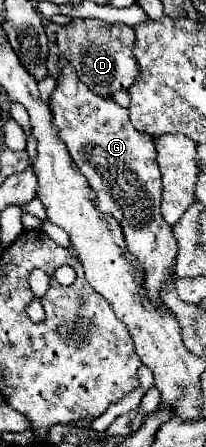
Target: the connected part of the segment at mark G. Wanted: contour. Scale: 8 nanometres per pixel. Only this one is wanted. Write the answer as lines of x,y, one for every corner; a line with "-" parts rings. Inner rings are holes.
64,58
58,60
58,68
60,74
50,96
50,108
54,124
60,128
60,138
96,192
96,208
102,214
112,214
122,224
128,250
144,268
144,288
150,298
162,306
160,286
174,268
178,246
172,226
160,214
162,176
156,162
154,138
138,132
130,124
128,110
118,106
112,98
94,96

